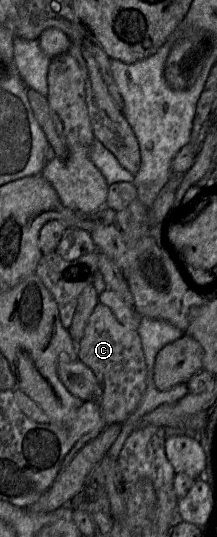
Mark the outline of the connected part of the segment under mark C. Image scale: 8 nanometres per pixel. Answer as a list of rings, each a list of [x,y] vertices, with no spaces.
[[[98,303],[76,348],[77,358],[92,370],[101,387],[101,396],[96,401],[105,425],[123,423],[139,405],[147,385],[147,368],[139,335],[123,326],[107,306]]]

